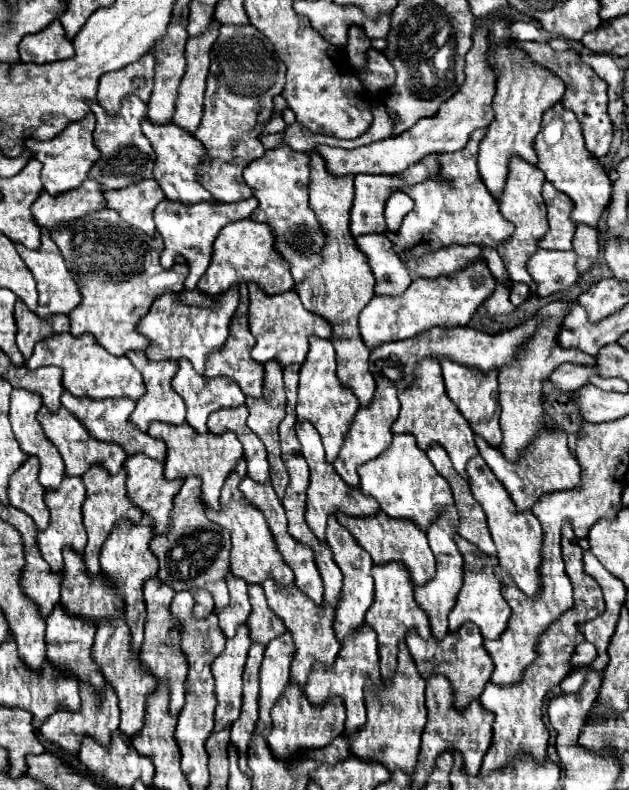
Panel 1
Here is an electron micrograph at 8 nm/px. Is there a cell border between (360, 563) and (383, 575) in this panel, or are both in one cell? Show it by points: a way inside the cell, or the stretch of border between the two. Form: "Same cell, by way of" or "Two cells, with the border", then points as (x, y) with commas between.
Two cells, with the border (364, 623), (365, 614), (371, 607), (371, 604), (373, 604), (375, 597), (375, 585), (371, 574), (374, 565)

